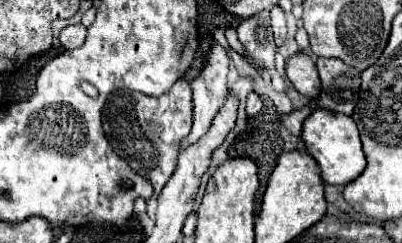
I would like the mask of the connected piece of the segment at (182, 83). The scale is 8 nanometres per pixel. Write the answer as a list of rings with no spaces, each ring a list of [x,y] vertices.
[[[179,78],[173,88],[159,98],[119,90],[115,94],[109,94],[101,116],[103,132],[115,154],[119,154],[129,164],[129,168],[135,170],[135,174],[147,178],[153,186],[153,192],[159,194],[159,190],[163,190],[177,166],[177,152],[181,140],[191,132],[193,100],[189,81]]]

